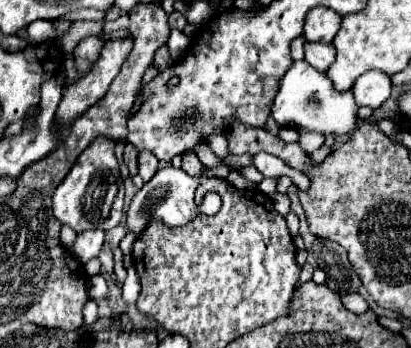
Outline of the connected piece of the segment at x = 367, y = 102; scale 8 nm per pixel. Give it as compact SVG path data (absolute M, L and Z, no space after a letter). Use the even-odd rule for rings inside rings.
M377 70L365 72L357 78L353 86L353 94L355 94L357 106L369 106L377 110L391 96L391 78Z

